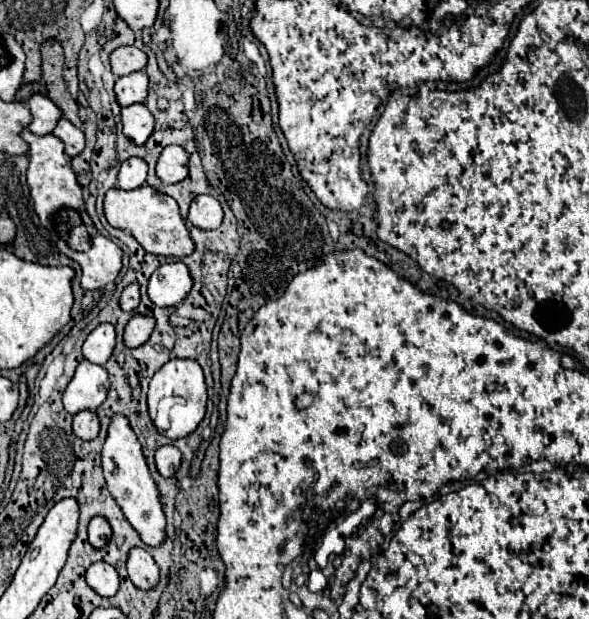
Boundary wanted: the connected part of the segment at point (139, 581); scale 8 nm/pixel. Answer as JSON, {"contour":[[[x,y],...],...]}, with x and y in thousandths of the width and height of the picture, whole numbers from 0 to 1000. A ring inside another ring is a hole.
{"contour":[[[226,885],[219,889],[216,908],[212,908],[219,937],[239,950],[239,953],[256,953],[267,937],[270,937],[270,918],[263,911],[263,905],[256,901],[256,895],[243,885]]]}

